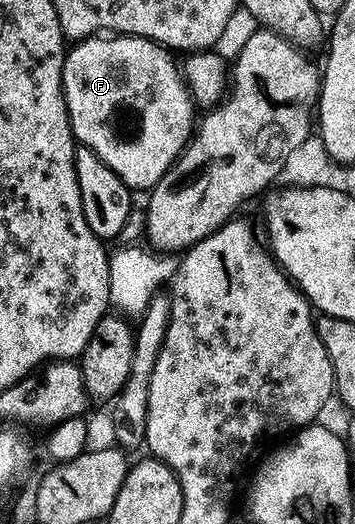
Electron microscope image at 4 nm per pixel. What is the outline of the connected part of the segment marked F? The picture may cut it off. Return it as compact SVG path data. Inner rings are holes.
M112 34L110 37L80 39L72 47L75 48L73 48L72 51L70 48L63 56L63 99L67 103L71 131L75 134L76 140L78 140L82 146L88 147L93 153L97 153L97 157L101 157L101 161L105 161L105 165L109 165L109 169L113 169L113 173L117 173L117 177L121 177L121 181L127 184L128 187L132 189L138 189L138 187L150 189L154 187L155 182L157 182L157 180L171 168L171 164L182 155L188 139L190 139L193 134L193 119L191 123L193 100L190 91L187 89L180 64L178 62L174 63L174 61L171 60L173 55L168 48L159 46L159 44L154 43L152 39L137 37L136 35Z

